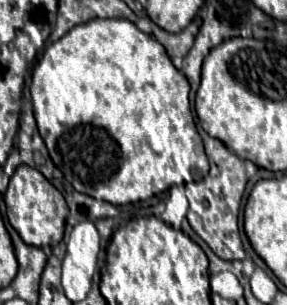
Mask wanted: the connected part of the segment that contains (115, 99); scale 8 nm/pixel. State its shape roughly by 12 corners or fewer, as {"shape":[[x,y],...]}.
{"shape":[[128,19],[44,51],[30,93],[78,193],[210,169],[190,83]]}

